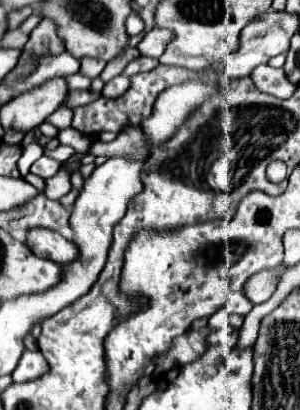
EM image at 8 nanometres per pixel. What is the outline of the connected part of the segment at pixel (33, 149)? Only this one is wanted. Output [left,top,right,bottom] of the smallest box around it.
[17,142,43,176]

